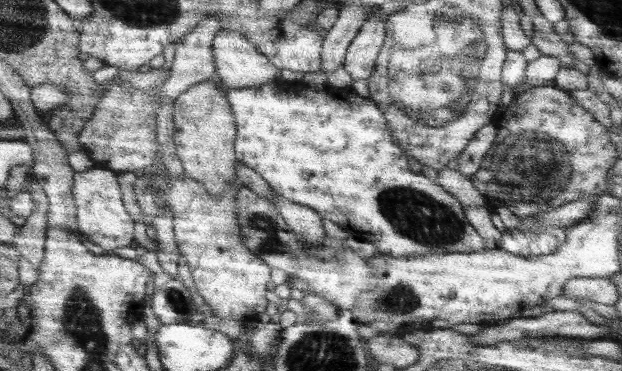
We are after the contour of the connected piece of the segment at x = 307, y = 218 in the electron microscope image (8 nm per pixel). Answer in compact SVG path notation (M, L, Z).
M276 190L272 192L272 200L278 206L280 214L286 218L286 222L290 224L290 230L296 232L296 236L300 240L304 240L310 246L320 246L326 238L326 230L324 230L324 216L320 212L316 212L310 206L302 206L298 202L292 202L284 196L280 196Z

